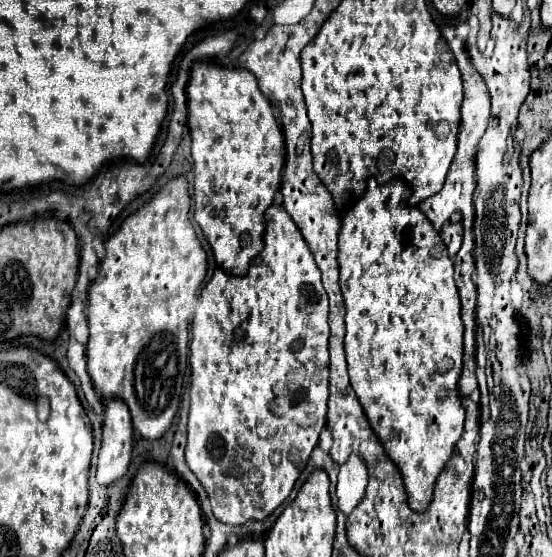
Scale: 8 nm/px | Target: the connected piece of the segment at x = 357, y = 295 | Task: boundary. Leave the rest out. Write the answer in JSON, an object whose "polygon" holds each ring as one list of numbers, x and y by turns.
{"polygon":[[370,179,366,193,342,219,338,263,340,289,346,305,346,361,350,385,388,459,396,463,404,479,408,507,424,511,428,501,432,501,436,479,452,457,464,429,462,393,458,391,464,323,448,249,426,215,418,211,418,207,408,207,408,195,410,191,400,179,382,187,376,179]]}

